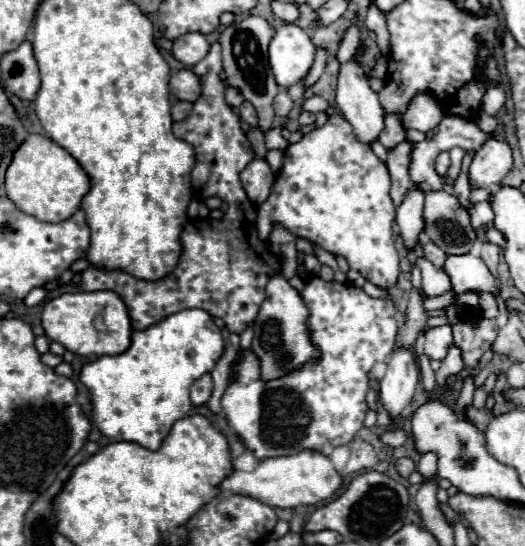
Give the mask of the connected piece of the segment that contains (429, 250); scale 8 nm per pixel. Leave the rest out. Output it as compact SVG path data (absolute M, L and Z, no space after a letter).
M426 243L426 245L422 245L422 249L424 249L424 259L428 259L436 269L444 269L446 253L440 251L440 247L436 247L434 243Z

